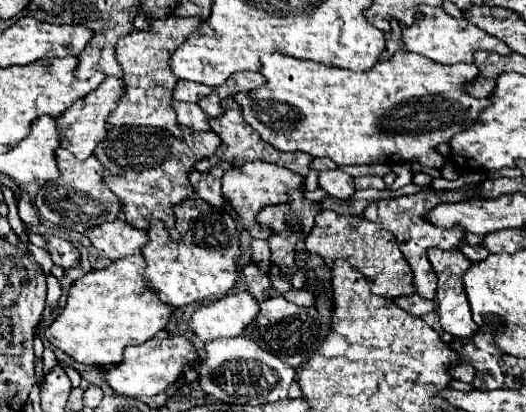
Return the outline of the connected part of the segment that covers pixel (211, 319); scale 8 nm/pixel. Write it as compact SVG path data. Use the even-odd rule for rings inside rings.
M231 292L211 304L201 304L195 308L189 320L189 328L203 342L215 338L233 338L255 320L259 314L259 302L243 292Z

